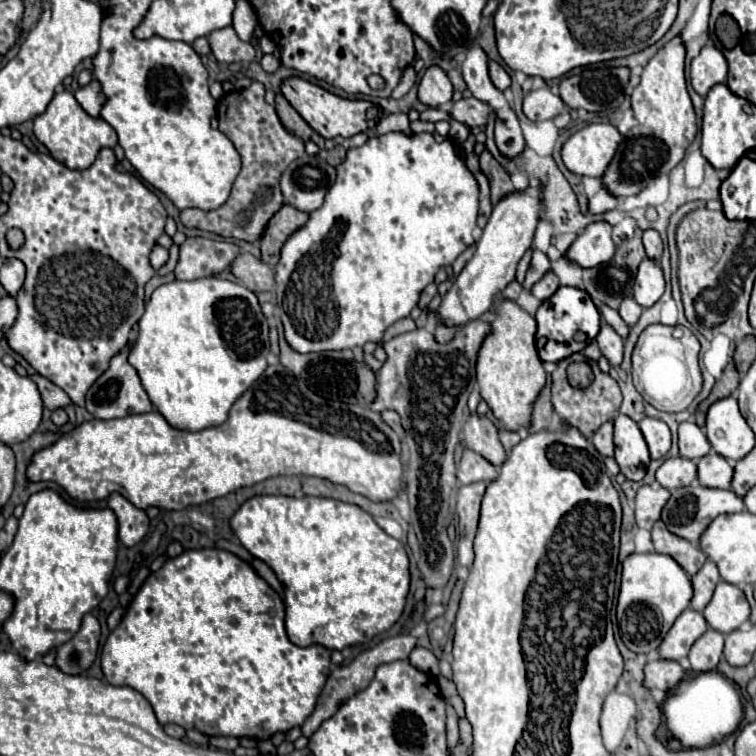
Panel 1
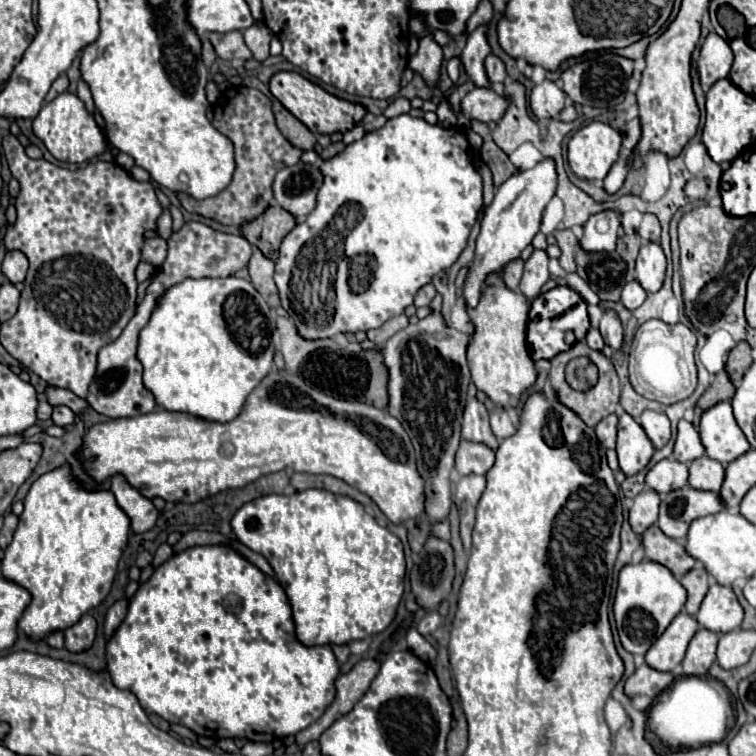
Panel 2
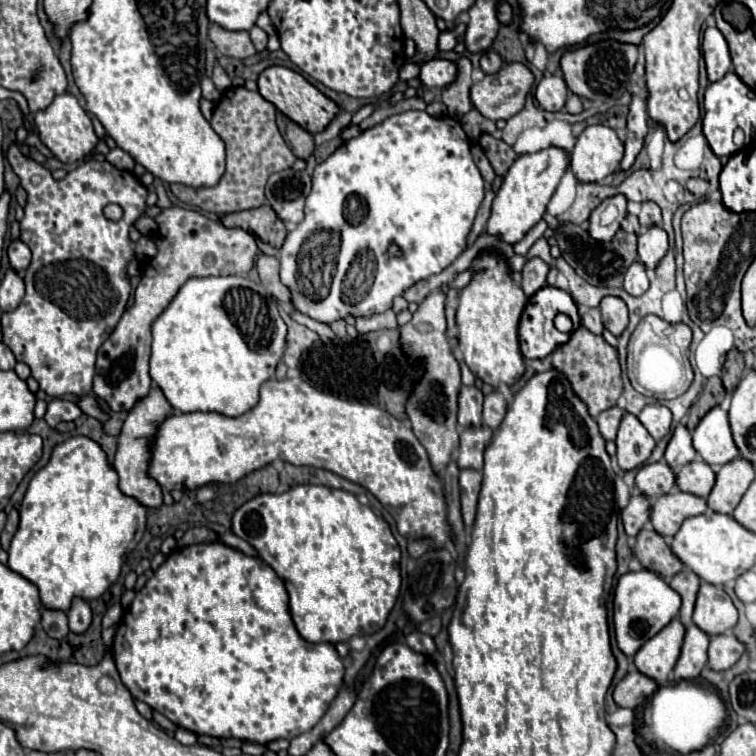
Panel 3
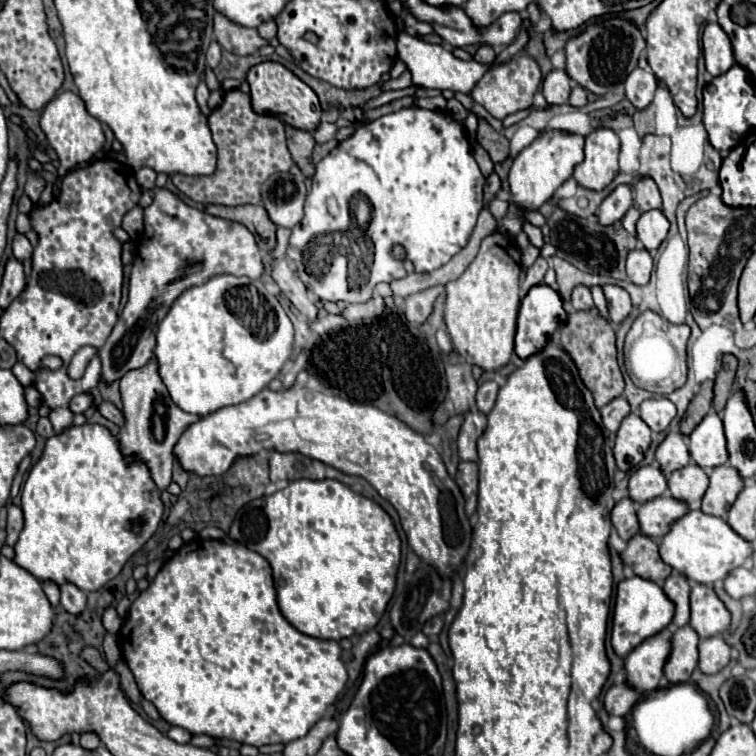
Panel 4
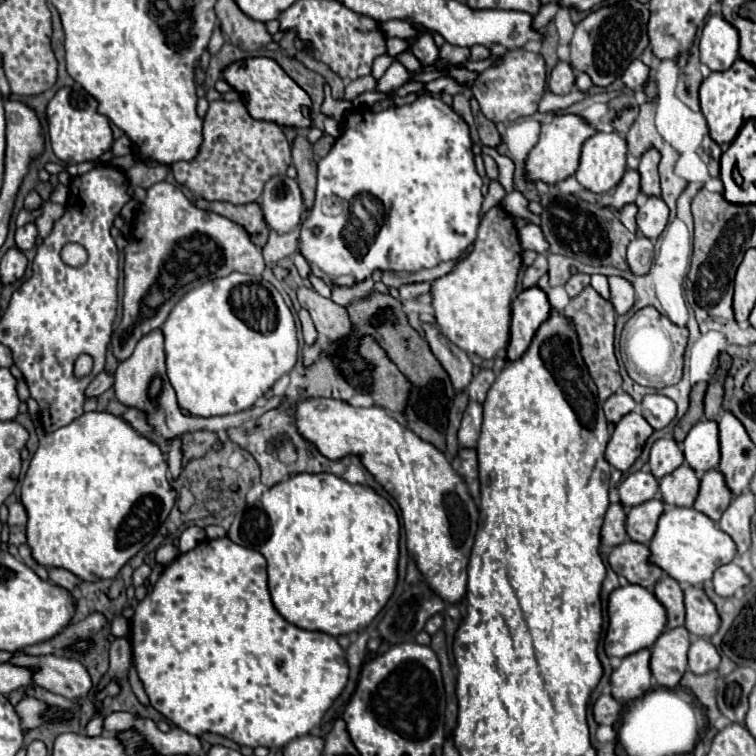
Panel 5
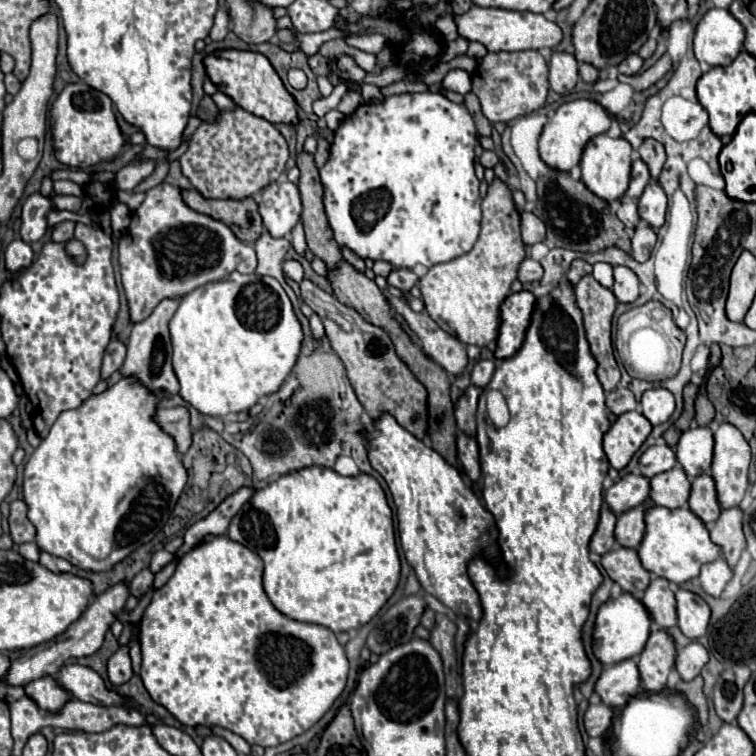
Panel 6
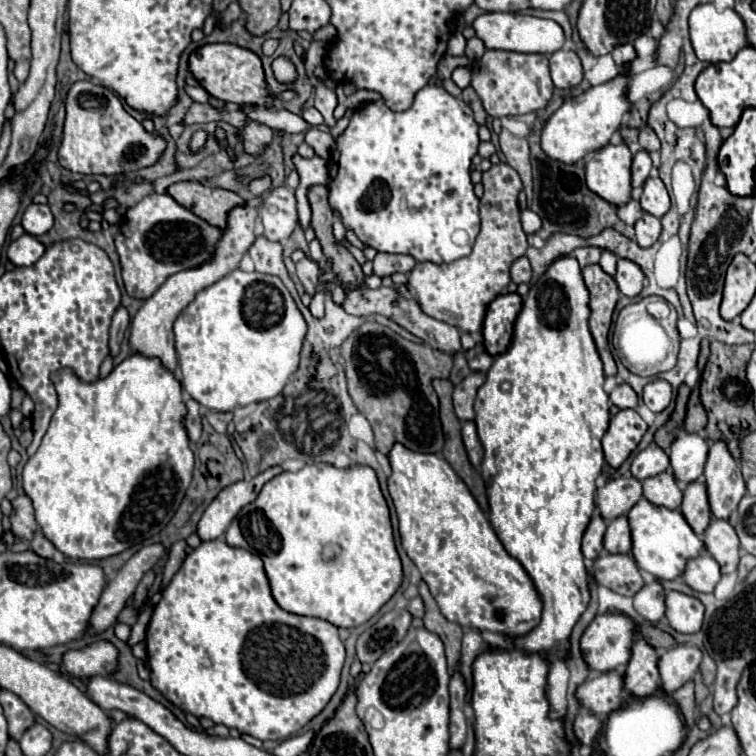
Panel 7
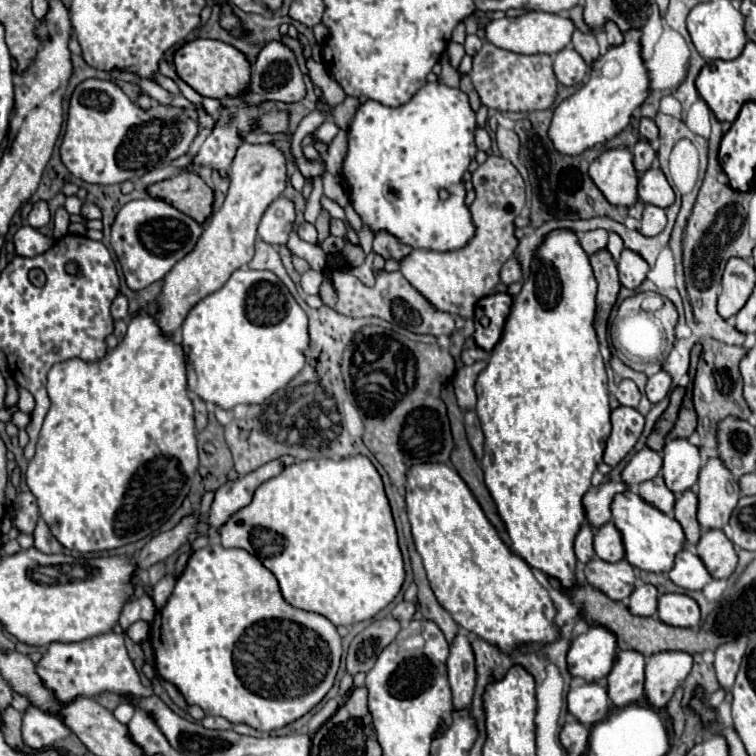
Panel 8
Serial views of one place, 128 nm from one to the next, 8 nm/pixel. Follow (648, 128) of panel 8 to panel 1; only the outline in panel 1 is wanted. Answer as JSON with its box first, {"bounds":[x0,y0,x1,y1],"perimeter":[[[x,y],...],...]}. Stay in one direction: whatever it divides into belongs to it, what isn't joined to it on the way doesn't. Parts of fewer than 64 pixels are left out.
{"bounds":[644,230,662,260],"perimeter":[[[646,230],[644,232],[644,248],[646,248],[646,256],[660,260],[662,256],[662,240],[660,234],[656,230]]]}

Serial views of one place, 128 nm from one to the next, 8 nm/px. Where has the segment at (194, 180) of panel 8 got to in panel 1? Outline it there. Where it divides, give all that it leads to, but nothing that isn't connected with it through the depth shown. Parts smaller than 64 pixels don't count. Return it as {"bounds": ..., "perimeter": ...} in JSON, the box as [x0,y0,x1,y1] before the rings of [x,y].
{"bounds":[262,204,308,266],"perimeter":[[[284,204],[274,218],[268,222],[266,234],[262,238],[262,262],[276,266],[280,260],[280,250],[284,246],[284,242],[290,238],[290,234],[294,234],[296,230],[300,230],[304,224],[308,222],[308,214],[294,210],[294,206]]]}

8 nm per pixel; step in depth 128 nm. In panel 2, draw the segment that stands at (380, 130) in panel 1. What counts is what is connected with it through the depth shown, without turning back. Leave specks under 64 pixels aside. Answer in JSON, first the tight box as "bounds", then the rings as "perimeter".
{"bounds":[384,98,410,120],"perimeter":[[[396,98],[386,110],[384,110],[384,116],[390,120],[390,118],[396,118],[400,114],[408,114],[410,112],[410,102],[404,100],[404,98]]]}

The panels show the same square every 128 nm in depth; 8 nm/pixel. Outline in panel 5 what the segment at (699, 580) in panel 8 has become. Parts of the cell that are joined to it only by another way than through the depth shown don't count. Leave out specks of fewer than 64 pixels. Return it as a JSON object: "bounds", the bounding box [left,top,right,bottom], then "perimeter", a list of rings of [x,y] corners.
{"bounds":[714,562,750,596],"perimeter":[[[734,562],[720,566],[714,572],[714,590],[720,596],[734,596],[738,588],[744,588],[750,584],[750,576]]]}

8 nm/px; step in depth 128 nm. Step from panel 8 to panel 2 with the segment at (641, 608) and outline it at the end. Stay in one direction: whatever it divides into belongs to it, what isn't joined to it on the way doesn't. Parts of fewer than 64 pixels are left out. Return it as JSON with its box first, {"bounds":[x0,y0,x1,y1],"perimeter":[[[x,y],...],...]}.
{"bounds":[682,564,710,616],"perimeter":[[[696,564],[684,578],[682,586],[688,590],[688,602],[686,602],[686,612],[690,616],[696,616],[702,604],[702,598],[706,596],[708,590],[708,580],[710,574],[706,574],[706,568],[702,564]]]}

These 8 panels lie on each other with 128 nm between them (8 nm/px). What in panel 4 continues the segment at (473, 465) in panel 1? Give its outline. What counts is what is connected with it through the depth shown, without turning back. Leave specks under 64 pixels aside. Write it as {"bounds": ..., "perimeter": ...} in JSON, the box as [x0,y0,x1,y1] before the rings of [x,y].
{"bounds":[458,410,486,462],"perimeter":[[[470,410],[464,414],[464,422],[458,436],[458,454],[466,462],[478,462],[476,442],[486,430],[486,416],[478,410]]]}

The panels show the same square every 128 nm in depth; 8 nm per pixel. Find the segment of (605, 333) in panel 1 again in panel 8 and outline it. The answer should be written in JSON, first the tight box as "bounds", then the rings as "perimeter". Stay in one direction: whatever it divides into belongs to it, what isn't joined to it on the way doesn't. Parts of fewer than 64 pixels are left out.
{"bounds":[618,250,648,290],"perimeter":[[[622,250],[622,256],[618,260],[618,274],[620,274],[620,284],[624,288],[636,290],[646,280],[648,264],[642,260],[642,256],[634,254],[632,250]]]}

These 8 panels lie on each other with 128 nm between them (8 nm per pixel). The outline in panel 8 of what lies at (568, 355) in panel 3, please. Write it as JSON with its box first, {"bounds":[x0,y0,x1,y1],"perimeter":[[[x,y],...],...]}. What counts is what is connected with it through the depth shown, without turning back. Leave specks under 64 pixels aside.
{"bounds":[590,250,620,348],"perimeter":[[[600,250],[594,256],[590,256],[590,264],[598,282],[598,294],[596,294],[596,320],[594,320],[594,328],[598,334],[598,342],[608,348],[606,342],[606,324],[608,324],[608,316],[612,306],[616,304],[616,296],[620,292],[620,280],[618,280],[618,270],[616,264],[610,256],[608,250]]]}

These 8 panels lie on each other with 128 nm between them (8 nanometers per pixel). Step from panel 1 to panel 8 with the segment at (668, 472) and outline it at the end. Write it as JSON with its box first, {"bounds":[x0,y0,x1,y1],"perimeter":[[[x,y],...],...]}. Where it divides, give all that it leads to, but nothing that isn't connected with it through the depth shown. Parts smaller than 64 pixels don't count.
{"bounds":[584,480,630,530],"perimeter":[[[606,480],[600,486],[588,490],[588,494],[584,496],[584,508],[586,508],[586,518],[594,530],[612,520],[610,502],[614,500],[614,494],[622,494],[622,490],[630,488],[624,482],[612,482],[612,480]]]}

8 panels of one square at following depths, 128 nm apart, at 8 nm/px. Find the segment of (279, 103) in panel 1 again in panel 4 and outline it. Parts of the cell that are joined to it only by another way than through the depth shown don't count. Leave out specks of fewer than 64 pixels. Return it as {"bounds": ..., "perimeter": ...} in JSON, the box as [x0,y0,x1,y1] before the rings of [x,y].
{"bounds":[286,126,314,176],"perimeter":[[[286,126],[286,138],[288,138],[288,150],[294,158],[294,162],[298,164],[298,168],[306,174],[312,176],[314,174],[314,164],[312,164],[312,150],[314,150],[314,138],[310,132],[306,130],[298,130],[292,126]]]}

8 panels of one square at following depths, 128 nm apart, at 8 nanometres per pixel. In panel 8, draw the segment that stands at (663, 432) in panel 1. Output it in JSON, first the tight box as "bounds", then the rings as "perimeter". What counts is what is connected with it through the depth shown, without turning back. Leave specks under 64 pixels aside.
{"bounds":[646,370,672,404],"perimeter":[[[660,370],[658,374],[650,376],[648,382],[646,382],[646,396],[650,400],[650,404],[658,404],[660,400],[664,400],[668,396],[672,388],[672,380],[670,380],[670,374]]]}

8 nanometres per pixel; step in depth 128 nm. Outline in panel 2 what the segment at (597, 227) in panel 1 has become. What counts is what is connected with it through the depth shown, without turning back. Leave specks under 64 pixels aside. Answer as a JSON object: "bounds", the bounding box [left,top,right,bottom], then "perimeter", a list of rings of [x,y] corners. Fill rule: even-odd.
{"bounds":[580,212,620,252],"perimeter":[[[600,212],[590,216],[590,220],[584,224],[584,236],[580,240],[582,250],[586,252],[610,252],[616,246],[618,240],[618,228],[620,228],[620,216],[616,212]],[[608,218],[608,230],[598,232],[596,224],[598,220]]]}

